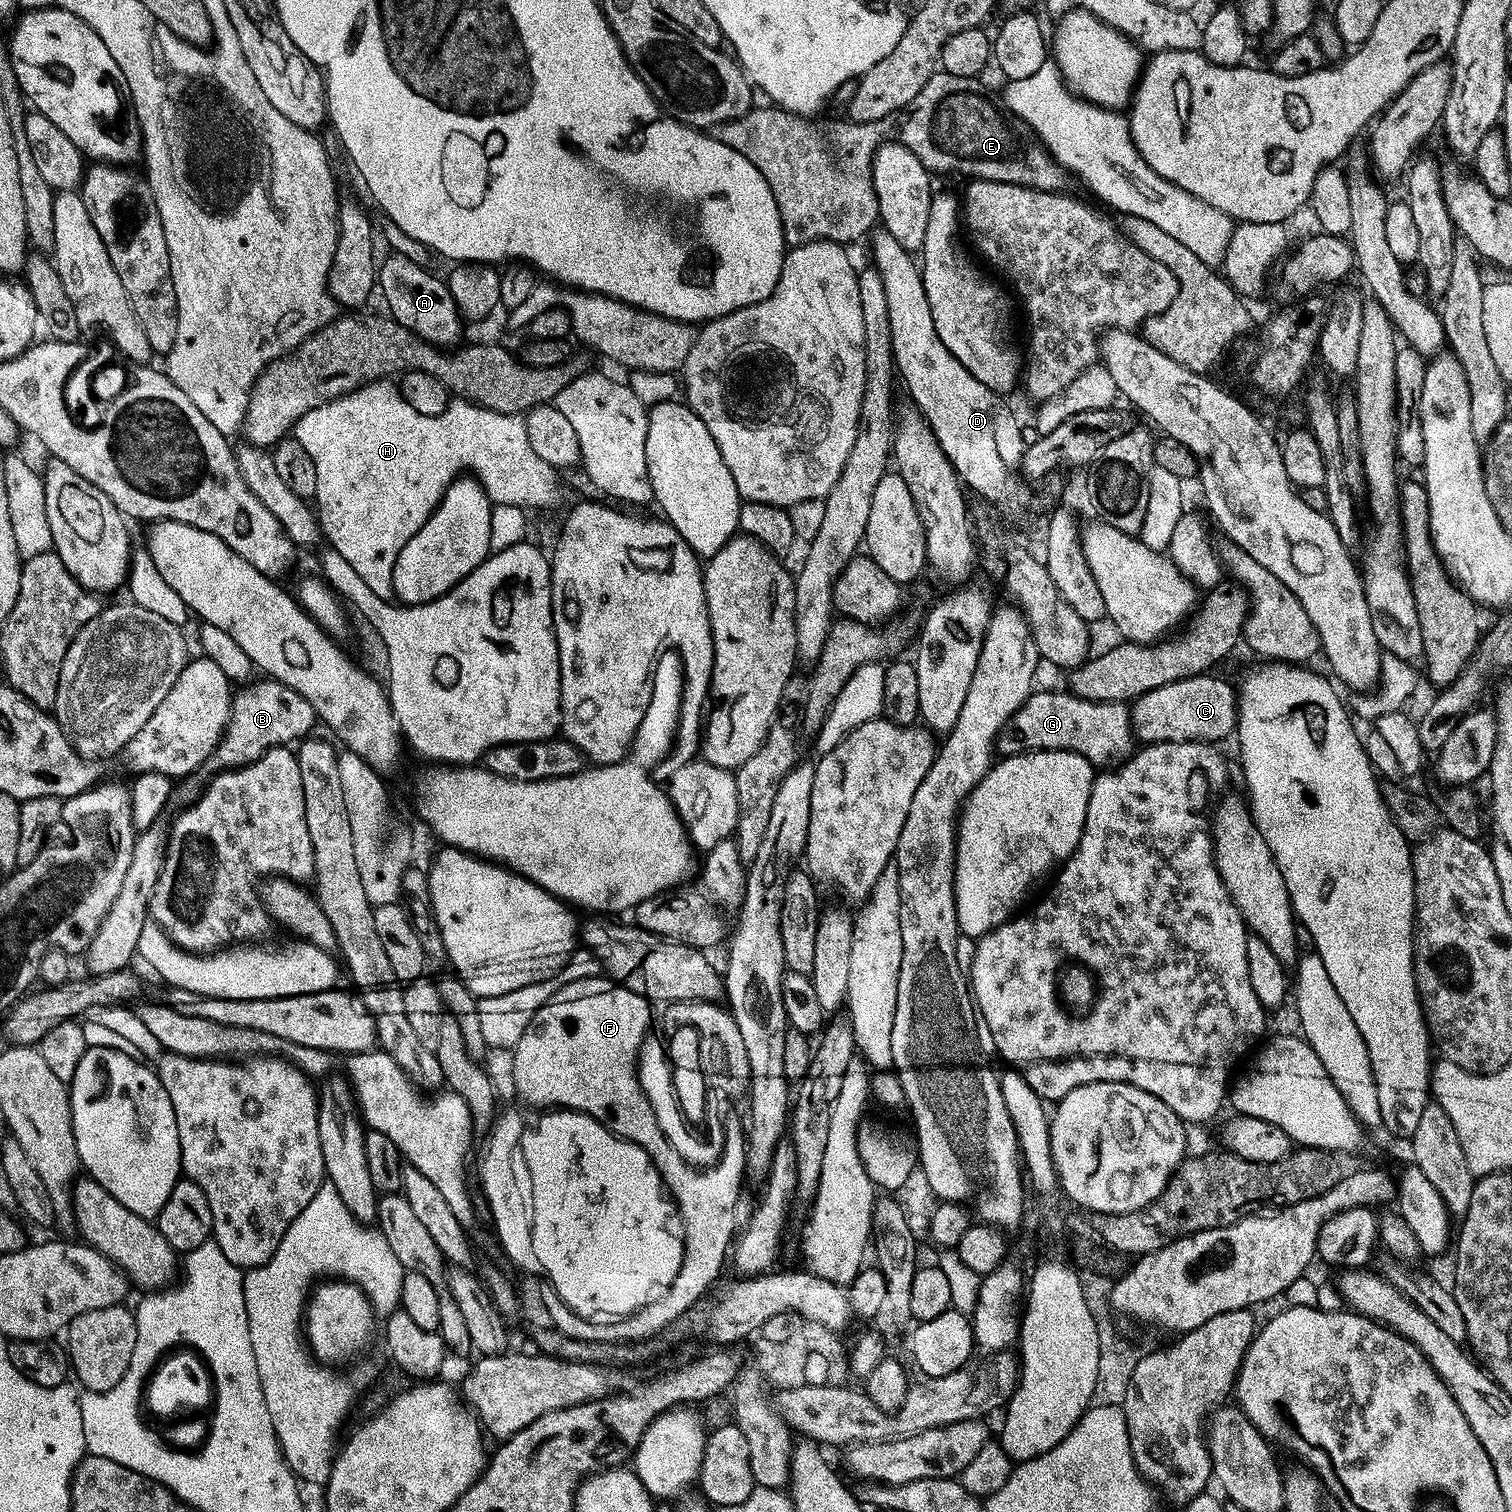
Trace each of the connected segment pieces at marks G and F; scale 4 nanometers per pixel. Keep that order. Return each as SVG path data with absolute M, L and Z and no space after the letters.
M1033 691L1024 705L1012 715L996 737L995 751L1001 757L1018 756L1021 752L1073 752L1091 762L1093 769L1111 770L1124 763L1133 755L1134 737L1132 735L1132 714L1124 702L1094 702L1073 696L1071 691L1040 692Z
M603 975L560 984L556 993L534 1014L530 1026L510 1052L512 1084L526 1103L537 1104L540 1110L584 1112L606 1125L615 1136L646 1150L662 1178L678 1220L680 1216L684 1223L684 1257L674 1282L659 1293L655 1302L643 1304L630 1316L605 1323L608 1325L598 1332L599 1339L605 1342L640 1342L652 1338L648 1336L663 1328L665 1331L675 1320L697 1307L709 1295L708 1287L719 1278L738 1228L739 1178L712 1172L716 1170L708 1166L691 1164L673 1148L662 1134L654 1110L640 1089L636 1057L640 1043L650 1032L648 1008L649 1001L630 999L623 984Z

